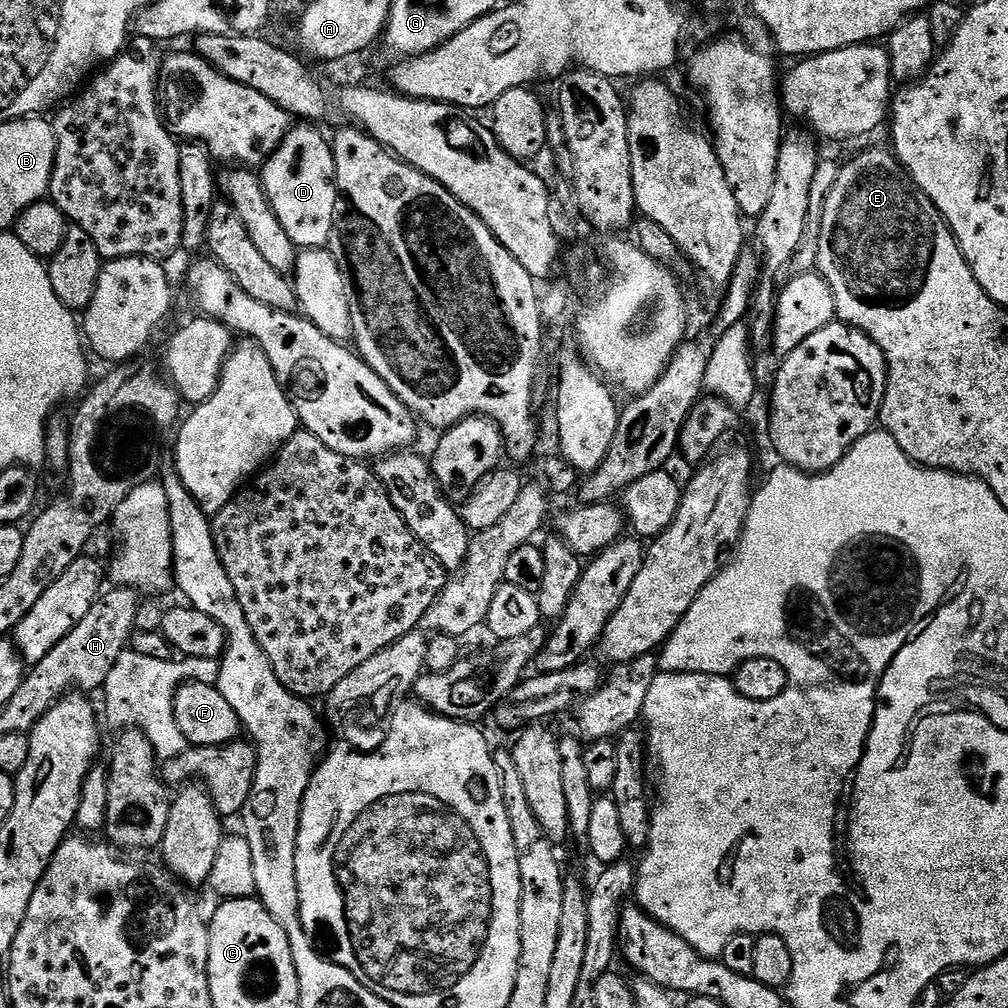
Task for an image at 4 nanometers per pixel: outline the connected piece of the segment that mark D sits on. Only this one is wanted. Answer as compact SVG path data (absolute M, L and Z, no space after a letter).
M308 122L297 123L288 131L284 140L274 150L274 154L262 166L262 183L264 192L268 196L268 204L272 207L273 214L282 222L282 230L290 234L290 242L297 249L324 248L328 239L332 237L338 219L338 193L336 190L336 171L334 170L334 154L332 145L327 135L319 132L319 127Z

